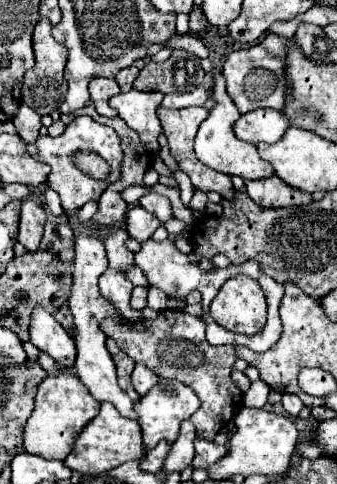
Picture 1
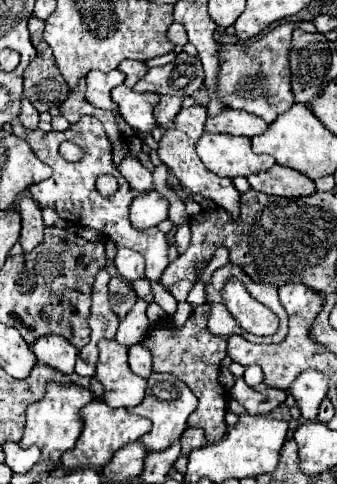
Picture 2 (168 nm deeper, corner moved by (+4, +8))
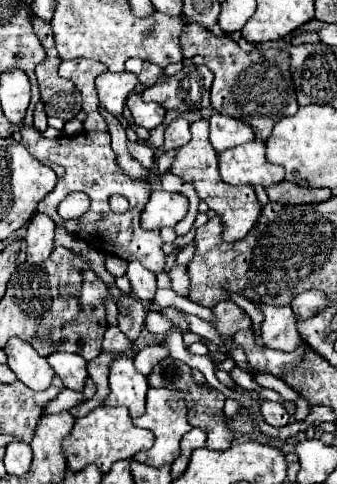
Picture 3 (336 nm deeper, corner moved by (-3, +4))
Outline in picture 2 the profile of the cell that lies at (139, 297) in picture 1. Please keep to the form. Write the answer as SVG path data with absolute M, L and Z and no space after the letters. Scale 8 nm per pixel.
M120 276L110 280L108 292L110 292L110 306L112 306L114 314L118 316L118 320L124 320L126 314L132 310L132 306L138 300L136 292Z

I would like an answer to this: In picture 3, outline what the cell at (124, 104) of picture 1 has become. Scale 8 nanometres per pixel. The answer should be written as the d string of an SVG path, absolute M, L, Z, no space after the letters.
M131 94L127 98L127 108L131 110L133 114L133 122L137 126L143 126L147 130L153 130L157 128L163 118L165 118L165 108L161 104L155 104L155 102L143 102L139 94Z

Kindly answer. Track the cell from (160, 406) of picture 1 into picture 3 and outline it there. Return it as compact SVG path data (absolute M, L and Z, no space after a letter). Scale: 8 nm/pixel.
M149 388L147 392L147 410L143 416L133 420L135 426L147 428L155 434L155 444L149 450L137 452L133 458L137 462L149 464L149 466L161 466L161 464L171 464L179 456L179 442L183 434L189 432L191 424L187 422L187 402L183 400L183 392L179 390L169 390L169 388Z

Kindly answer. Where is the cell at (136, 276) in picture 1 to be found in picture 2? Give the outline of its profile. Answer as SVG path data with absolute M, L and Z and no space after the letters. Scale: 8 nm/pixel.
M152 282L152 292L154 292L154 298L156 298L154 302L160 304L168 316L172 316L176 312L176 308L178 308L176 298L170 292L166 292L158 282Z

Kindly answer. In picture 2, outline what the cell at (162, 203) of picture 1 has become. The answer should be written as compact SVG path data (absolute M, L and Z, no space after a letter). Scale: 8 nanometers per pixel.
M128 154L116 168L126 178L126 182L130 184L130 188L134 192L150 192L150 190L154 190L152 172L146 170L132 154Z

